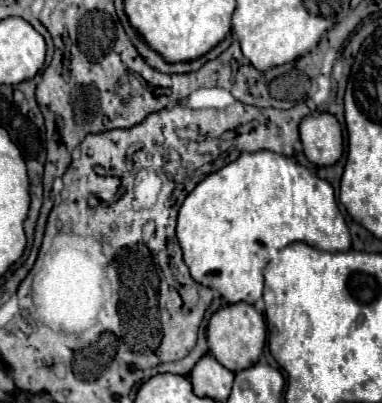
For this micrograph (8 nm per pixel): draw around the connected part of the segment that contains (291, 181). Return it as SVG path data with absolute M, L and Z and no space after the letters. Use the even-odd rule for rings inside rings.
M271 150L241 154L237 160L199 182L187 194L179 210L177 240L181 244L183 260L189 266L193 280L217 290L229 304L255 304L261 298L263 268L269 260L269 250L283 248L291 242L305 242L317 250L329 252L351 248L349 228L339 212L333 186L293 158Z

